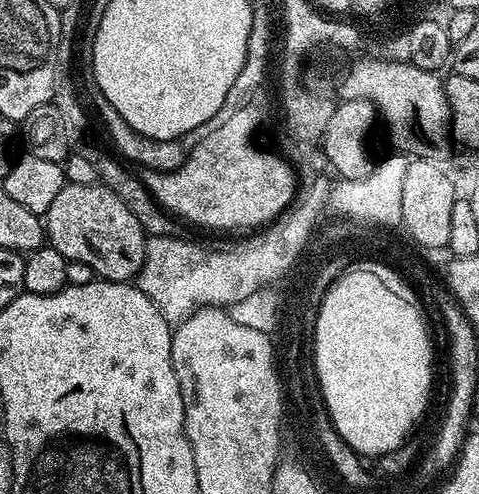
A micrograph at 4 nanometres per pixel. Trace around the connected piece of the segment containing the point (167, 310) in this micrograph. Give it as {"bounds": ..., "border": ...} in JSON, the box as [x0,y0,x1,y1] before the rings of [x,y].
{"bounds":[137,174,332,325],"border":[[[321,174],[311,184],[304,186],[298,197],[288,205],[275,220],[264,226],[260,231],[250,234],[246,240],[237,239],[233,242],[225,239],[213,245],[205,245],[189,240],[189,237],[155,236],[148,238],[146,245],[145,263],[137,278],[137,287],[147,298],[152,299],[155,306],[161,311],[166,320],[173,325],[179,324],[194,313],[196,309],[214,305],[216,307],[230,307],[253,295],[264,282],[290,272],[293,263],[304,254],[311,231],[314,229],[317,218],[329,209],[329,195],[332,189],[332,180],[328,174]]]}

